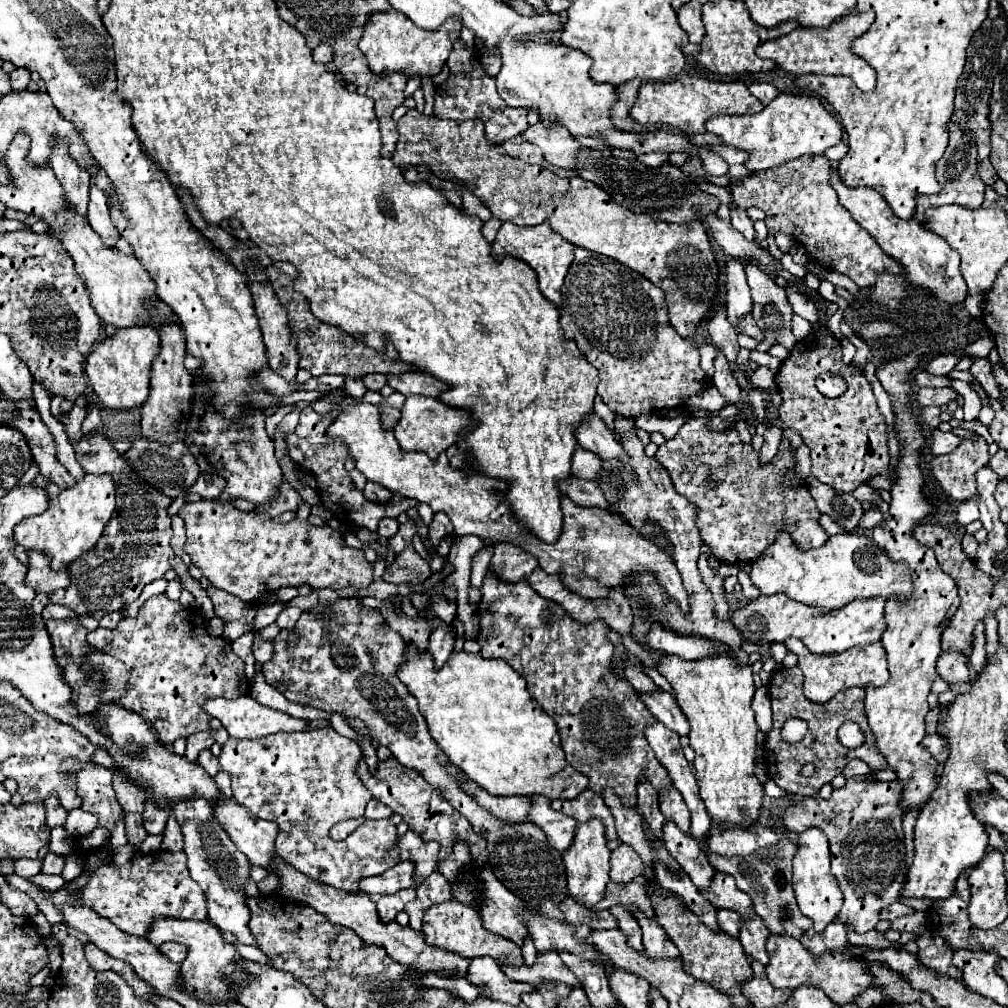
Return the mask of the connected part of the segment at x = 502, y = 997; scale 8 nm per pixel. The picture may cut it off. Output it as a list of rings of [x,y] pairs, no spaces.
[[[487,957],[471,959],[467,981],[473,983],[473,985],[485,985],[491,999],[503,1001],[503,1003],[509,1003],[509,1005],[519,1005],[521,995],[531,989],[523,983],[511,981],[503,973],[499,963],[495,963],[495,959],[487,959]]]

